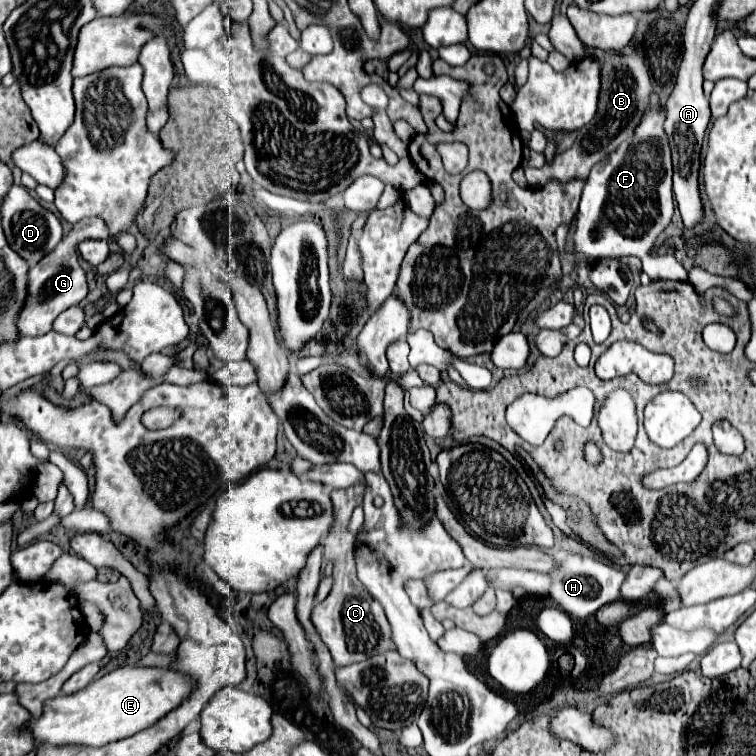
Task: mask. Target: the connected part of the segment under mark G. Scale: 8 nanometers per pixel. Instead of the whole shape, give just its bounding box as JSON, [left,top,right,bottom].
[17,217,109,337]

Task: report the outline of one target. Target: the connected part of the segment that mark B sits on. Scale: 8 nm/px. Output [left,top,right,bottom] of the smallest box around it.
[525,49,653,187]

